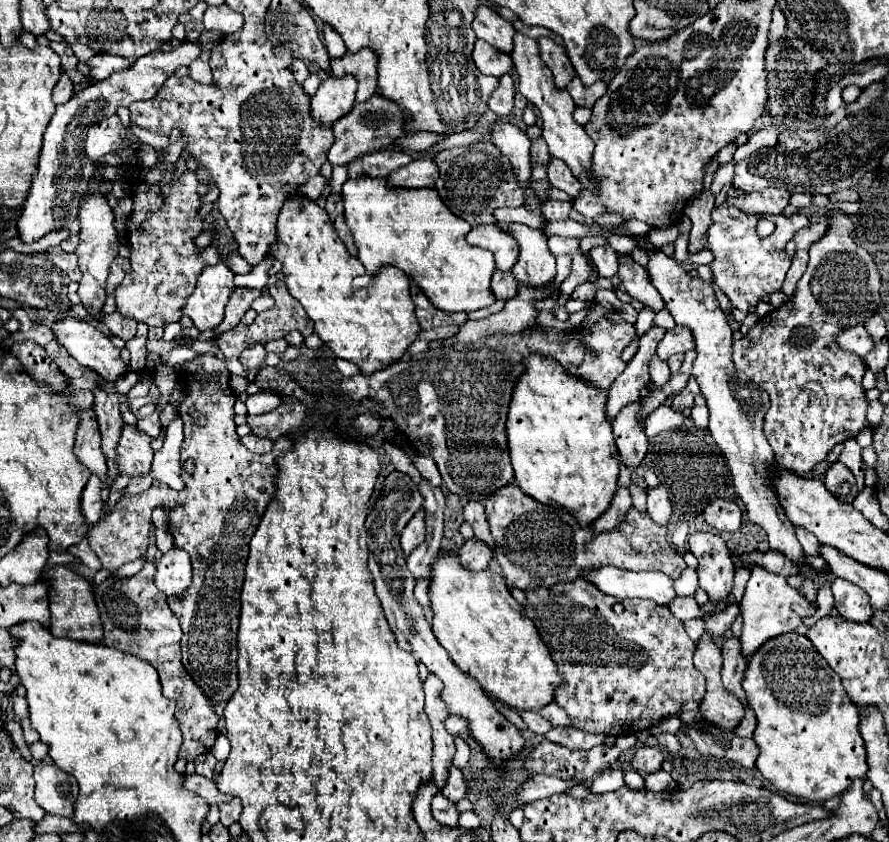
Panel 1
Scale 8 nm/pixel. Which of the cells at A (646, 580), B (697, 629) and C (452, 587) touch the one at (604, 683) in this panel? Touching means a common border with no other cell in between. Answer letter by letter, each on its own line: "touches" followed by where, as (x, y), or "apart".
A: touches (623, 600)
B: touches (688, 634)
C: touches (546, 648)

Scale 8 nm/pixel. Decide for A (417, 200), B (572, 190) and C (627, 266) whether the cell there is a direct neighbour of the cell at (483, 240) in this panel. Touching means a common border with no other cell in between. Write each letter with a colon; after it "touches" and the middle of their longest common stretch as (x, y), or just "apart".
A: touches (482, 248)
B: apart
C: apart

